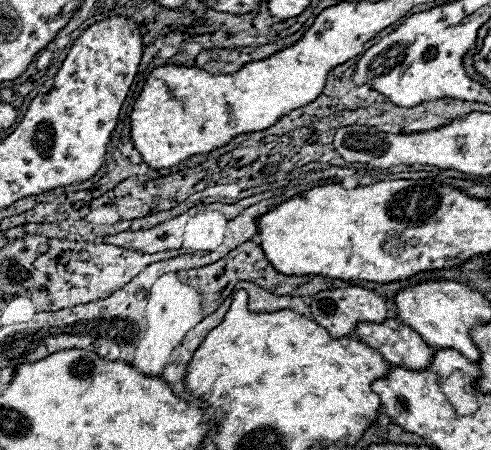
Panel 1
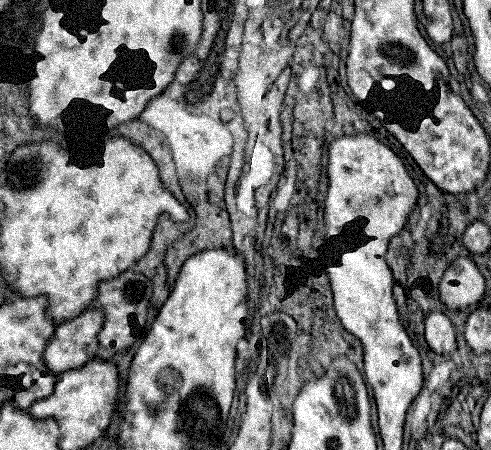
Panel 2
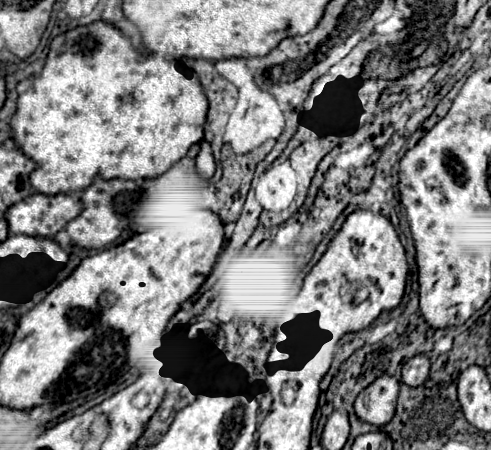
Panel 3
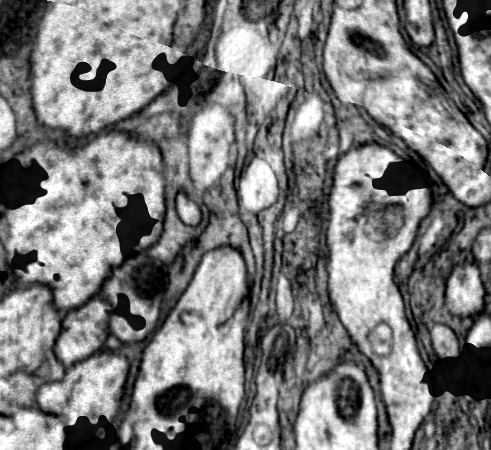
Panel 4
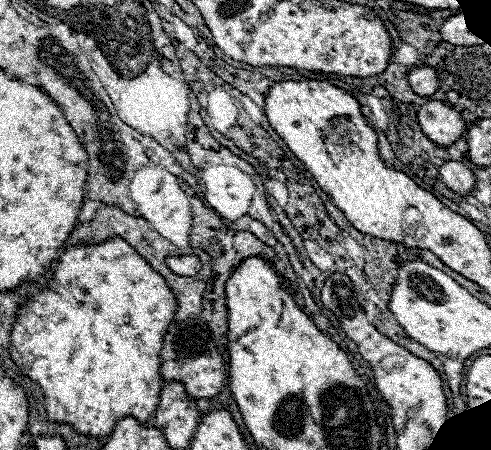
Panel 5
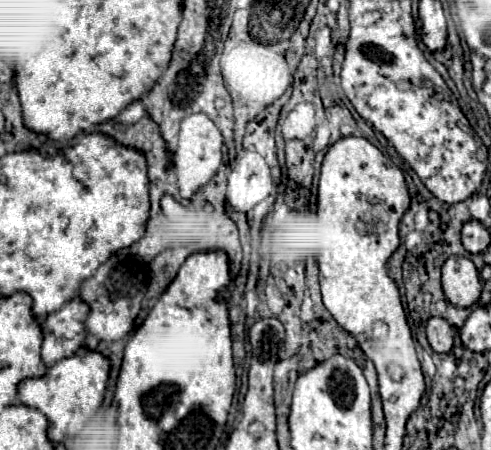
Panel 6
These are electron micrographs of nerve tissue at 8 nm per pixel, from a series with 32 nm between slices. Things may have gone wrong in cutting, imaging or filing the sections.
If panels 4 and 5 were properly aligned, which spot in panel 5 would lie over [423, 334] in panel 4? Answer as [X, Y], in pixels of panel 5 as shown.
[438, 187]

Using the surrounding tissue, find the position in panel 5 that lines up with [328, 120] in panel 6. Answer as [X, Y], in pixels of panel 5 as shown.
[241, 91]

